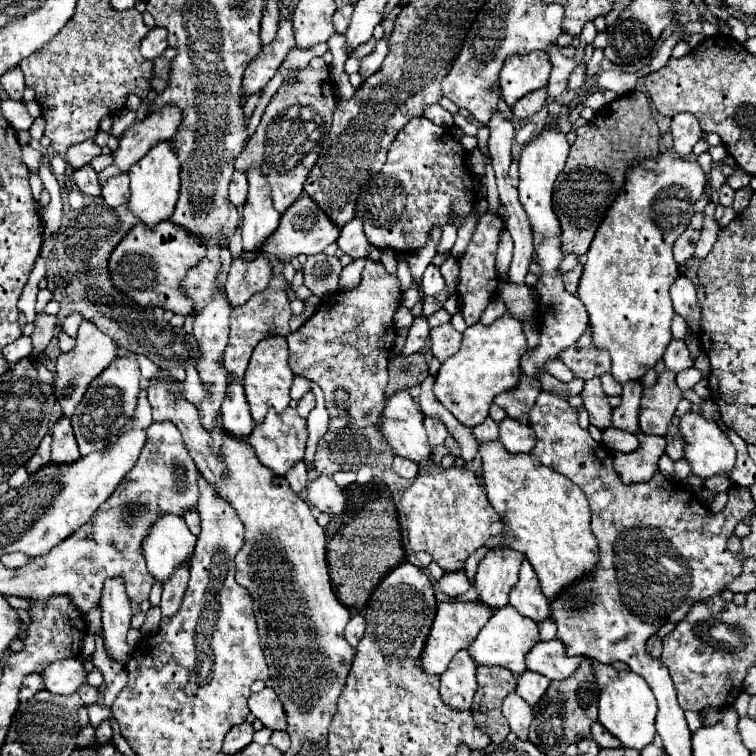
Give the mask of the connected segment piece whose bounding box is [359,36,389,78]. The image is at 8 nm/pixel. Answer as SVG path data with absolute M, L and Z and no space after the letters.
M383 36L381 40L377 40L375 50L373 50L369 56L361 58L359 74L361 74L363 78L367 78L367 76L371 76L373 72L377 72L377 70L379 70L379 66L381 66L381 62L383 62L383 58L387 56L387 52L389 52L389 48L387 48L387 38Z

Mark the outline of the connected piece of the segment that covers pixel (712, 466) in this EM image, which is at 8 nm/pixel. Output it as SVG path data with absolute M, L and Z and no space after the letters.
M689 410L681 418L681 436L687 440L685 460L693 476L703 480L717 474L731 476L735 468L735 446L715 422Z

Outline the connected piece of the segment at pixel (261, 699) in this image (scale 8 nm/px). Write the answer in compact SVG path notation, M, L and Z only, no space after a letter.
M263 688L249 698L249 710L255 718L259 718L269 730L285 730L287 716L279 696L271 688Z

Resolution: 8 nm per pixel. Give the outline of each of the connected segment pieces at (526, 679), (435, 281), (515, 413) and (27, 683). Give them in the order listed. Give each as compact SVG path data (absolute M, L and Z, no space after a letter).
M523 672L517 680L517 688L515 688L515 694L519 694L527 704L535 704L547 690L549 686L549 678L541 676L541 674L533 674L533 672Z
M435 264L427 266L423 280L421 280L421 290L425 292L425 296L437 296L447 290L447 284L445 284L445 278L441 276L439 266L435 266Z
M521 374L519 384L513 390L499 394L495 398L495 404L501 406L507 412L507 416L527 424L529 422L527 414L535 406L539 392L541 392L541 382L537 378L525 378L525 374Z
M29 674L25 680L23 680L23 686L21 686L21 692L19 692L19 700L29 700L33 694L37 694L39 690L43 690L43 676L41 674Z

